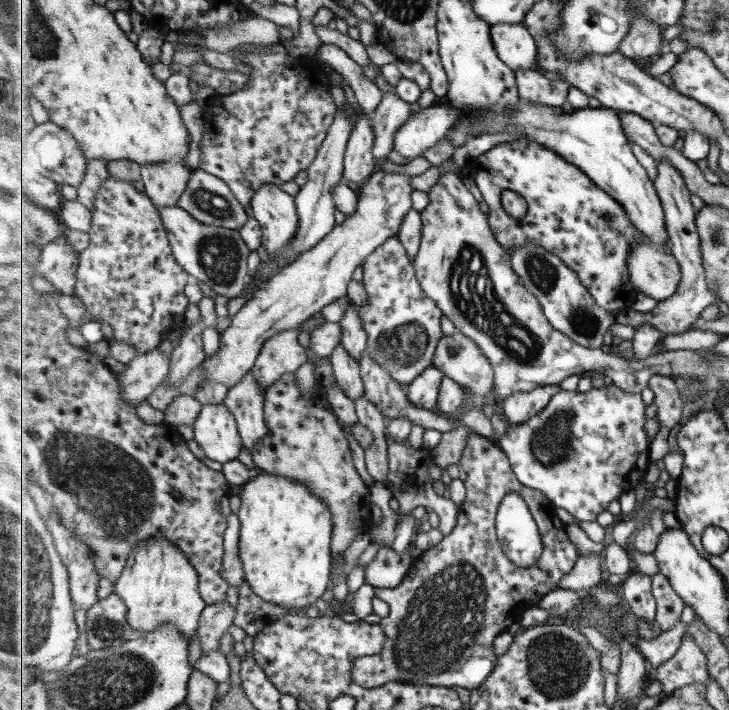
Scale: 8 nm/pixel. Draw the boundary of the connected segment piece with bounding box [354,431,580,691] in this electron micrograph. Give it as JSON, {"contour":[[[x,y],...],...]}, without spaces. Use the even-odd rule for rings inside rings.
{"contour":[[[471,431],[469,436],[467,436],[467,447],[463,452],[461,461],[457,465],[459,476],[467,488],[467,498],[463,504],[458,506],[458,515],[457,521],[453,530],[448,534],[447,537],[444,537],[437,545],[427,549],[423,554],[419,555],[419,559],[414,561],[414,564],[411,566],[411,570],[407,573],[406,578],[401,585],[397,588],[377,588],[377,598],[381,598],[385,602],[389,603],[391,614],[389,616],[382,618],[381,624],[385,634],[387,634],[387,641],[383,645],[383,651],[375,655],[362,656],[354,663],[354,680],[356,684],[359,684],[362,688],[375,689],[380,686],[385,686],[389,682],[402,682],[413,685],[420,686],[439,686],[439,687],[448,687],[455,689],[463,688],[471,691],[473,689],[480,688],[486,681],[487,678],[490,678],[490,674],[494,672],[495,666],[497,665],[498,659],[500,658],[493,648],[493,642],[495,638],[501,634],[501,632],[507,631],[507,628],[511,624],[518,622],[519,615],[523,610],[529,610],[533,606],[539,604],[539,600],[542,600],[546,594],[549,594],[554,589],[557,589],[559,582],[573,570],[573,566],[577,565],[579,560],[579,548],[569,540],[569,534],[567,534],[567,523],[563,522],[557,512],[555,512],[555,504],[551,504],[548,496],[545,496],[545,493],[538,491],[537,489],[529,488],[525,486],[521,480],[517,480],[515,474],[513,474],[513,466],[509,464],[509,458],[507,454],[501,450],[492,437],[487,435],[479,434],[478,432]],[[509,492],[515,492],[520,494],[525,502],[528,505],[528,508],[536,521],[538,526],[538,532],[542,537],[542,542],[544,543],[543,555],[541,559],[537,561],[537,566],[533,567],[522,567],[517,565],[511,557],[507,557],[507,553],[501,548],[501,542],[497,541],[497,530],[495,530],[495,516],[497,516],[497,508],[503,503],[503,496]]]}

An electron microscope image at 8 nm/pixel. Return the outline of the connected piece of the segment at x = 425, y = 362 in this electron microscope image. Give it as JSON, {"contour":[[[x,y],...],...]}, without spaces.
{"contour":[[[392,237],[385,245],[381,246],[363,262],[362,284],[368,294],[368,306],[360,307],[360,316],[363,320],[368,336],[368,349],[371,357],[391,373],[393,379],[401,384],[411,384],[429,365],[434,364],[434,356],[441,338],[441,320],[443,310],[435,300],[429,298],[420,285],[416,275],[414,262],[409,259],[407,250],[403,247],[398,237]]]}

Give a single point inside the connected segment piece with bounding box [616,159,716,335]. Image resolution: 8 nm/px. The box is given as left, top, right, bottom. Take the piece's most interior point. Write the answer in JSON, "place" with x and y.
{"place":[676,314]}

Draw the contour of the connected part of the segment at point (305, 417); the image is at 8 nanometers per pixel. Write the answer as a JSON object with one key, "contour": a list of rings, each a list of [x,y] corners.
{"contour":[[[295,372],[285,373],[269,386],[264,406],[269,432],[259,439],[252,460],[262,471],[307,483],[329,505],[334,522],[331,552],[335,558],[344,555],[357,534],[371,531],[374,522],[367,507],[374,500],[355,468],[348,436],[324,394],[323,384],[315,383],[315,387],[314,393],[305,393]]]}

